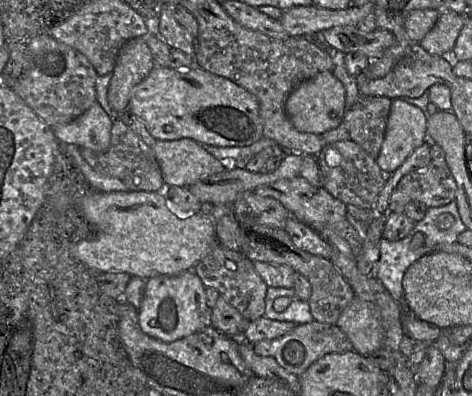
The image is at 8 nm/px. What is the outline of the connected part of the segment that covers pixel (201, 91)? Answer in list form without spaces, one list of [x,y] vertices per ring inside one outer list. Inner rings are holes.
[[[156,66],[131,92],[128,110],[141,120],[156,140],[188,138],[203,146],[244,147],[264,137],[258,98],[231,80],[197,66],[175,70]]]

